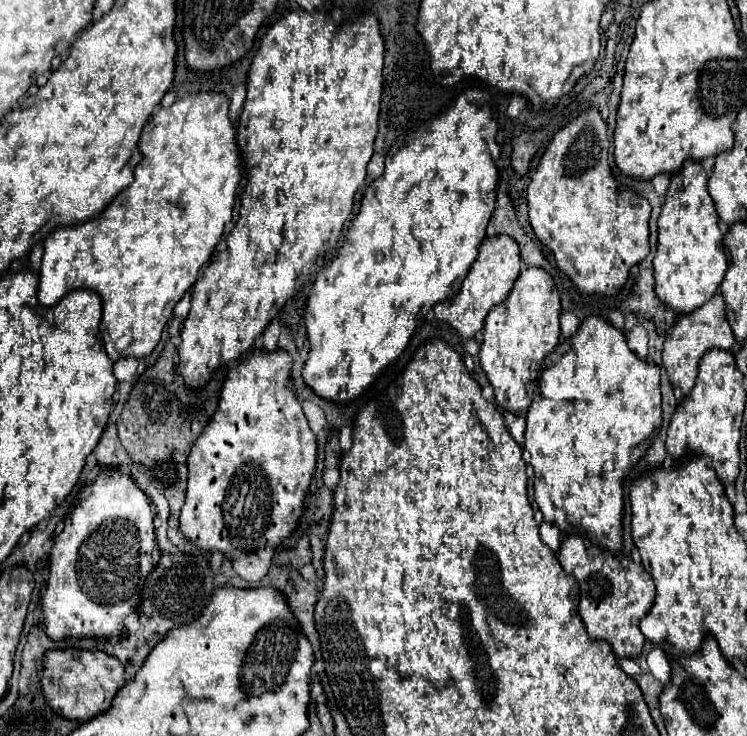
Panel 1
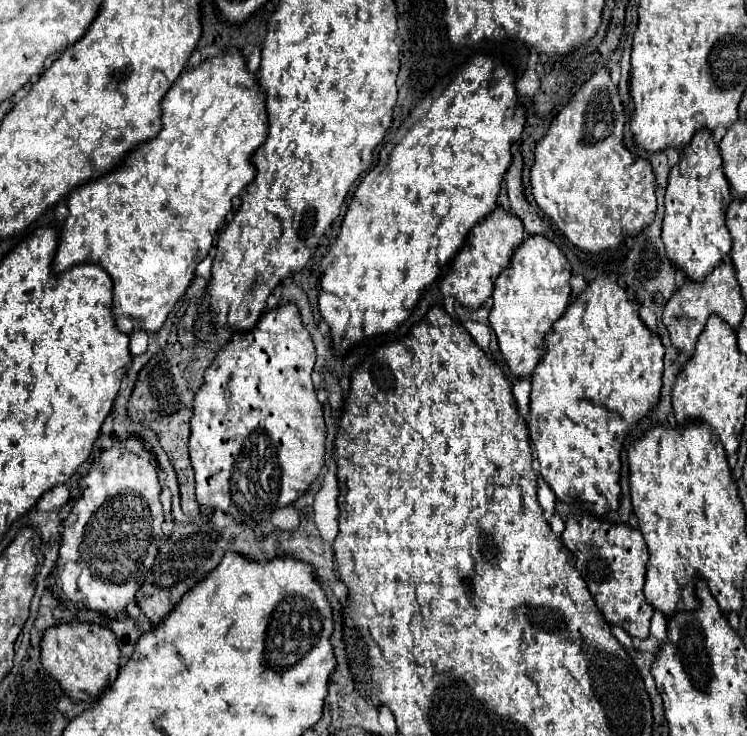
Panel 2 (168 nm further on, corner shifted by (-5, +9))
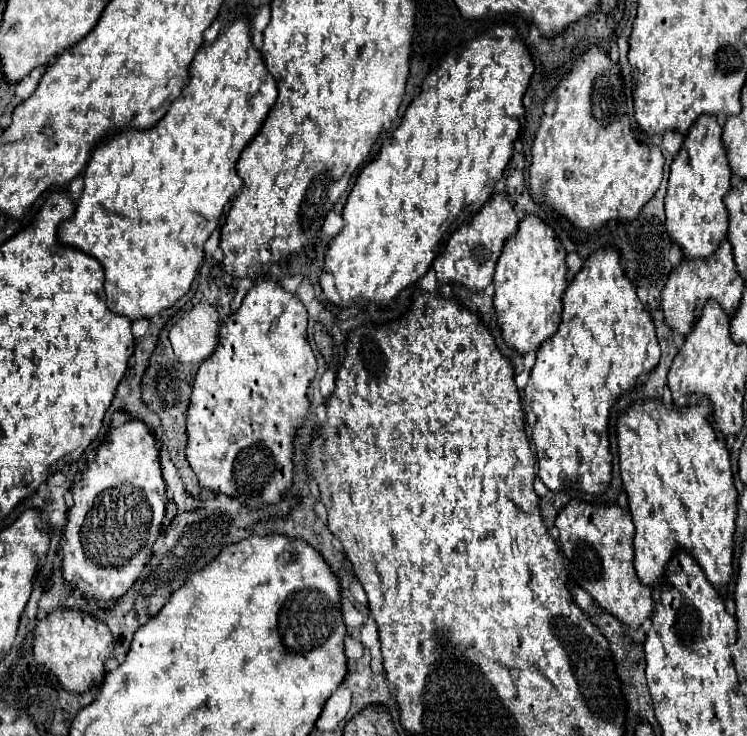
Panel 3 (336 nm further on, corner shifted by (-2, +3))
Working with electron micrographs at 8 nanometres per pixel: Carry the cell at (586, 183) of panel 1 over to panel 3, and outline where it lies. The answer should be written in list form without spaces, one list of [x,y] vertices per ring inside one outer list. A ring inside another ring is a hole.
[[[589,47],[585,55],[575,61],[571,73],[557,85],[551,97],[545,101],[541,127],[531,147],[529,187],[539,203],[549,205],[553,211],[563,215],[579,231],[593,233],[605,227],[609,221],[637,219],[641,207],[655,195],[663,177],[663,155],[657,147],[653,151],[647,145],[637,143],[623,95],[621,69],[613,63],[605,49]]]

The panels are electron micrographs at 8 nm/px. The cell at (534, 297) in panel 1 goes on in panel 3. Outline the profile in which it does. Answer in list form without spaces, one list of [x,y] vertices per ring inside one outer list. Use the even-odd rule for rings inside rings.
[[[525,215],[515,237],[509,237],[495,269],[493,307],[507,347],[521,355],[537,353],[561,323],[561,297],[567,289],[565,249],[539,217]]]

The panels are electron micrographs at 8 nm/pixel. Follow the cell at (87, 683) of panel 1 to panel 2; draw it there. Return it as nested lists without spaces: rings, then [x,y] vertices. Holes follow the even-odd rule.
[[[72,621],[48,627],[44,631],[40,661],[46,673],[52,675],[76,703],[94,703],[118,675],[120,649],[114,633],[108,627]]]

